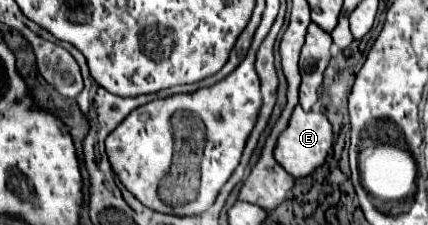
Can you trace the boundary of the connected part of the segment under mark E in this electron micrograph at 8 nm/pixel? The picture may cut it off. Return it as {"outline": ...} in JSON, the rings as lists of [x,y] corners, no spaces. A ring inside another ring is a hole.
{"outline":[[[296,106],[288,128],[278,138],[274,158],[294,178],[302,178],[302,176],[312,174],[316,168],[320,168],[326,162],[332,144],[334,144],[334,130],[332,130],[332,124],[328,122],[326,114],[322,114],[322,112],[304,112],[300,106]]]}

